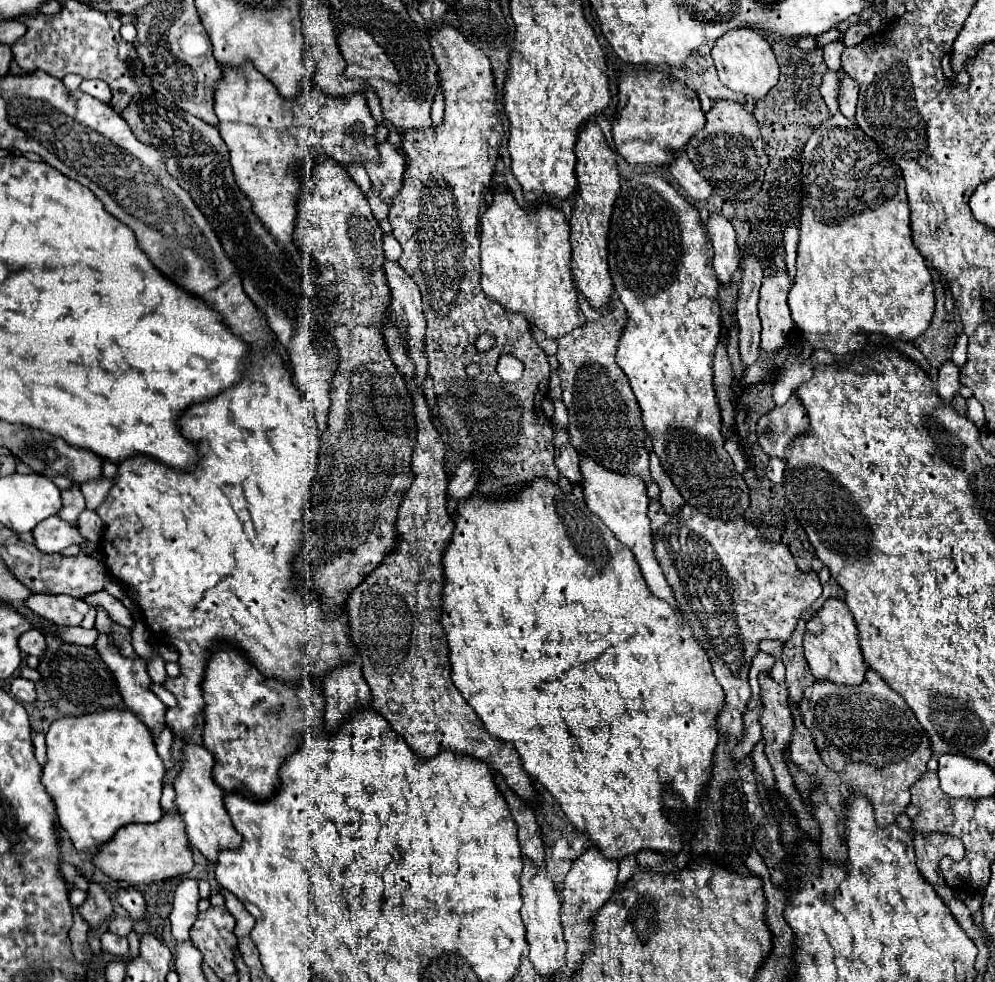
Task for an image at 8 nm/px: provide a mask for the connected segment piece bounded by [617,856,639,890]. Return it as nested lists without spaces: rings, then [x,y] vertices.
[[[627,856],[625,860],[621,860],[619,862],[619,876],[617,876],[617,888],[621,890],[625,884],[627,884],[627,880],[633,876],[633,872],[637,872],[639,868],[637,868],[637,862],[635,862],[635,856]]]

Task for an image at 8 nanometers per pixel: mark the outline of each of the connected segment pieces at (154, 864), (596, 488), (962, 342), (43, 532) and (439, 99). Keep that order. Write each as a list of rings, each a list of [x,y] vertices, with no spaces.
[[[163,812],[163,818],[157,824],[127,824],[113,836],[101,852],[93,858],[95,864],[109,874],[111,878],[125,880],[129,884],[149,884],[157,880],[175,878],[179,874],[187,874],[195,868],[191,846],[185,834],[185,824],[179,812]]]
[[[581,460],[581,474],[585,478],[583,494],[585,494],[585,502],[587,502],[589,510],[593,514],[597,514],[605,526],[609,526],[609,530],[615,534],[615,538],[619,542],[623,542],[625,546],[631,548],[631,552],[635,554],[635,558],[641,566],[643,578],[649,584],[649,590],[657,598],[671,602],[671,606],[677,608],[673,590],[669,588],[665,574],[663,574],[663,570],[655,558],[655,552],[653,552],[653,530],[651,530],[651,520],[647,516],[649,498],[647,498],[645,484],[641,484],[641,480],[637,480],[637,476],[621,476],[621,474],[609,472],[595,460]]]
[[[959,334],[955,338],[955,346],[953,346],[953,352],[951,352],[951,360],[959,368],[965,366],[965,362],[967,362],[967,336],[965,334]]]
[[[49,516],[47,520],[39,522],[33,528],[33,544],[43,554],[55,554],[63,552],[71,544],[81,544],[85,538],[79,534],[79,530],[59,516]]]
[[[439,74],[437,75],[437,80],[438,80],[438,87],[434,103],[431,107],[431,119],[433,125],[439,125],[442,123],[444,116],[444,106],[445,106],[444,97],[440,86],[441,77]]]

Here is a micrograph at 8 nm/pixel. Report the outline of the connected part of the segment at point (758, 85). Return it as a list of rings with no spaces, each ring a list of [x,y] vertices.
[[[741,28],[727,32],[717,44],[713,46],[713,62],[719,74],[719,80],[733,92],[741,96],[751,96],[753,100],[761,100],[767,92],[777,84],[779,78],[779,64],[769,46],[769,42],[751,28]]]

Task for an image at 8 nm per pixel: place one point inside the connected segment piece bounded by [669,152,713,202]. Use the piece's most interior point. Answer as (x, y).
(683, 171)

